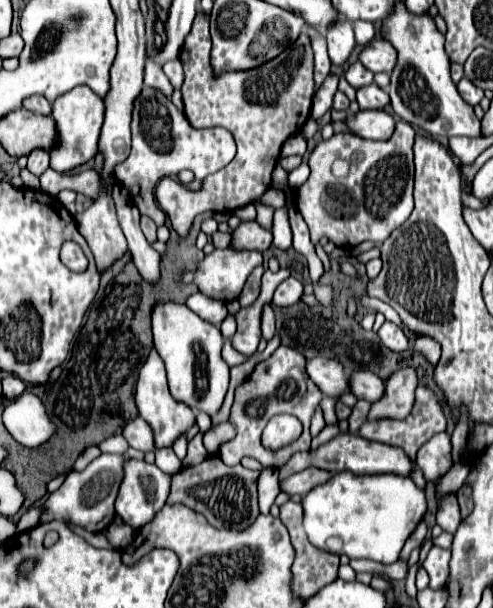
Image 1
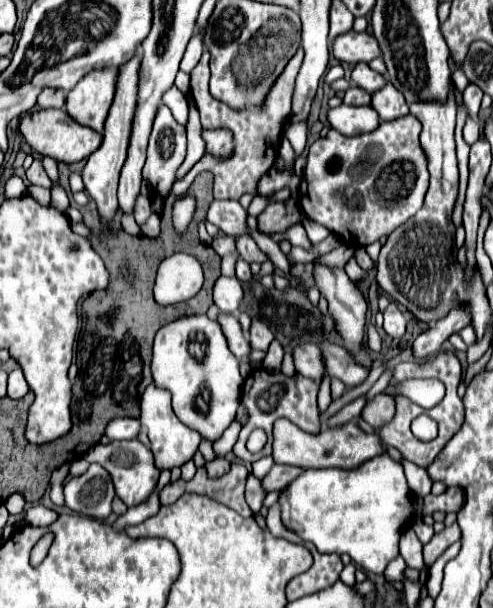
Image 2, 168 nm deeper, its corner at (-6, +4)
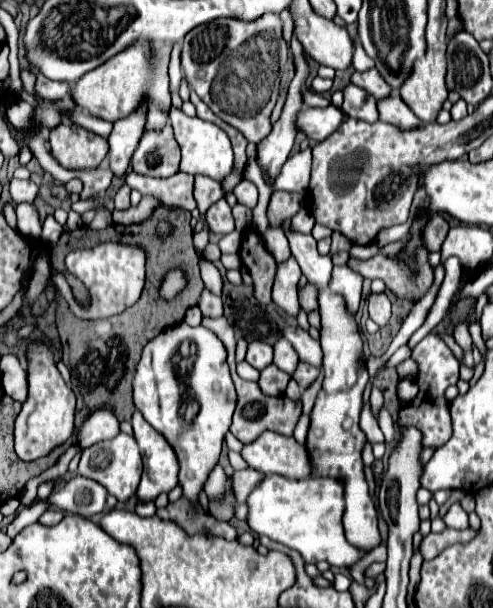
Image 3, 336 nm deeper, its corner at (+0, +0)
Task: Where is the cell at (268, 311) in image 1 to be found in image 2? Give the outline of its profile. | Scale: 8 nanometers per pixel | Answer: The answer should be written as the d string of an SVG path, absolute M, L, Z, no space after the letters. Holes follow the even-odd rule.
M274 340L274 342L270 344L270 348L268 348L266 358L262 360L262 366L270 372L278 373L281 371L282 356L284 356L284 350L282 350L280 342Z

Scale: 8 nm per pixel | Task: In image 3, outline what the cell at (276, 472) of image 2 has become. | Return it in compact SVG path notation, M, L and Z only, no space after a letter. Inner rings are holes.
M246 468L240 472L232 474L232 486L234 486L234 496L240 504L244 504L250 496L250 492L264 480L266 476L254 468Z

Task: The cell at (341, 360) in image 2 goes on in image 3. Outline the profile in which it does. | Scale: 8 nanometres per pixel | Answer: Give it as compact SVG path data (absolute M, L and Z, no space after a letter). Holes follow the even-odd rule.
M286 328L284 330L284 338L294 346L294 350L298 352L300 360L314 366L314 368L322 368L322 360L324 360L324 352L318 340L314 340L306 330L302 328Z

